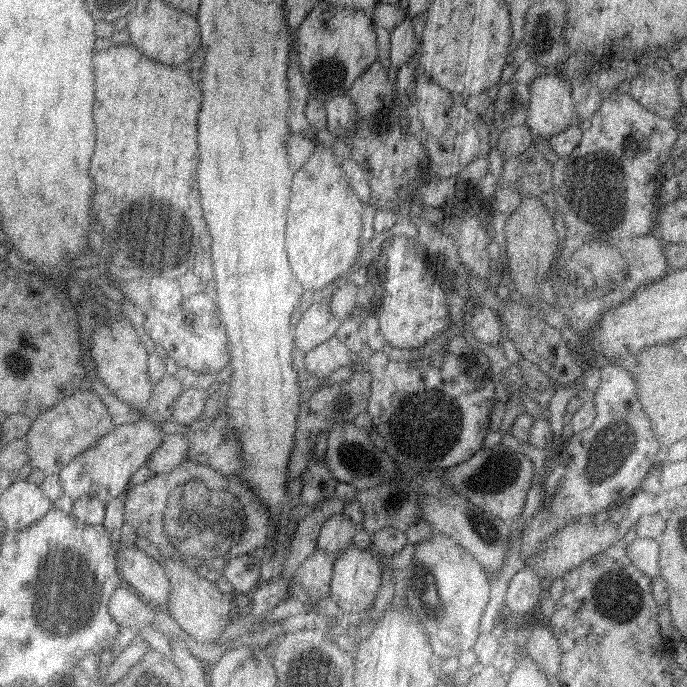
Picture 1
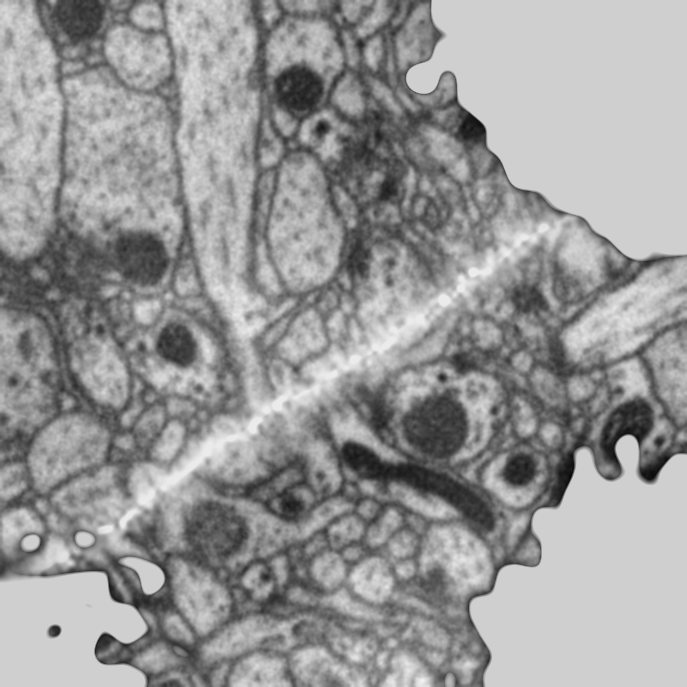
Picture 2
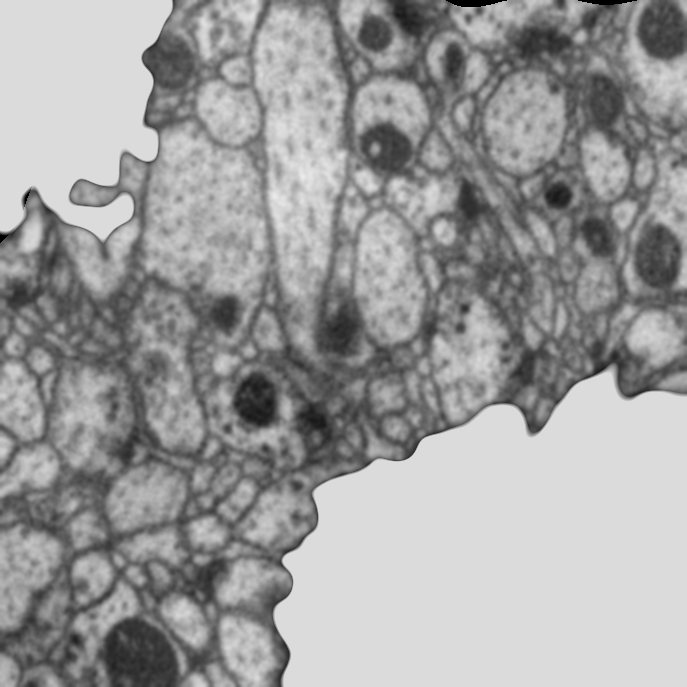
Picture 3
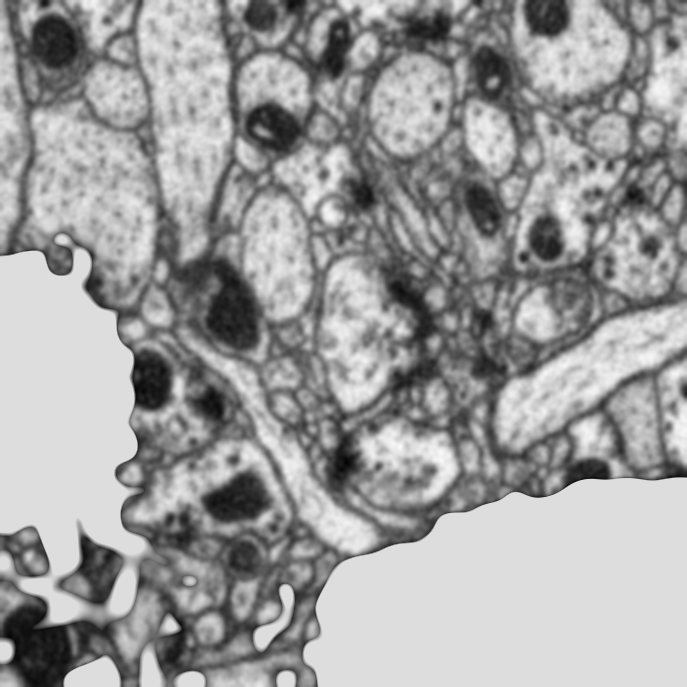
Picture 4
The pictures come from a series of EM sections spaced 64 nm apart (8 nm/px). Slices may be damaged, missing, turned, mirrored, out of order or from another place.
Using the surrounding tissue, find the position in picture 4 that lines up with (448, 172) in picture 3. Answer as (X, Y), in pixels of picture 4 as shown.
(334, 152)

